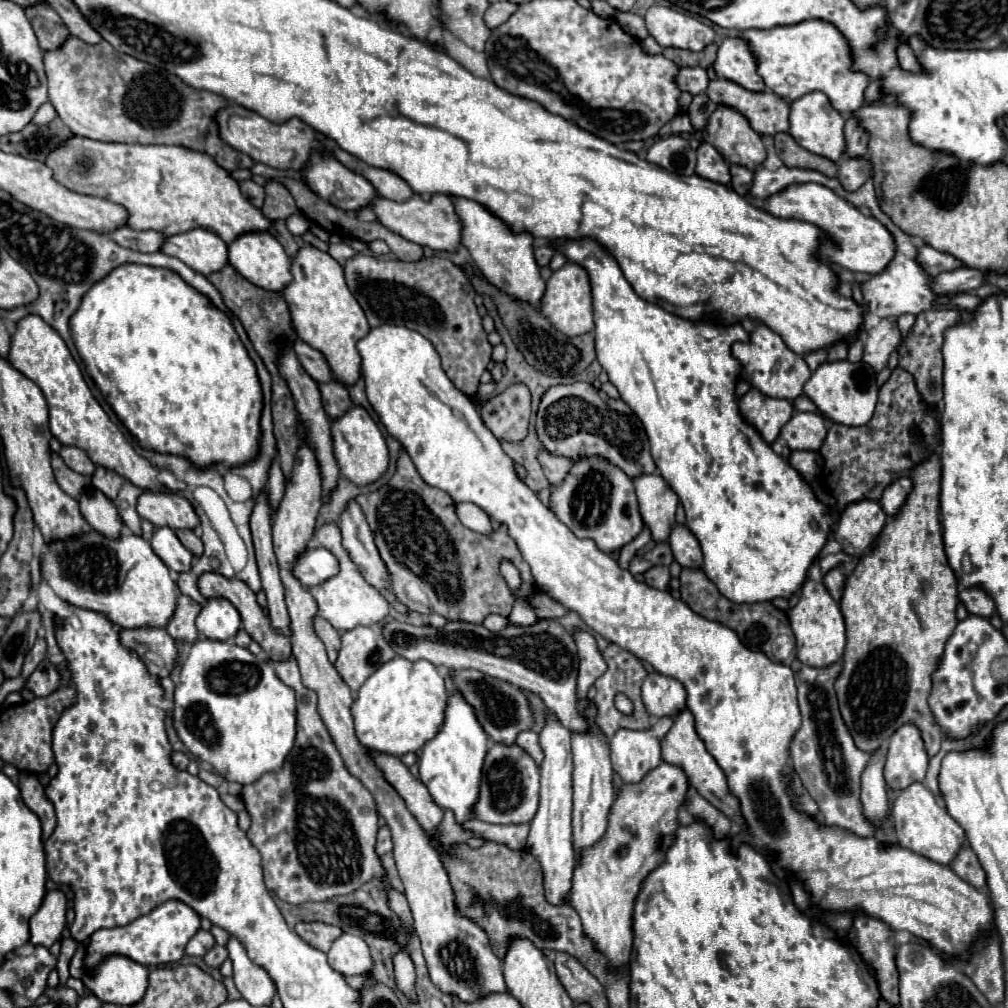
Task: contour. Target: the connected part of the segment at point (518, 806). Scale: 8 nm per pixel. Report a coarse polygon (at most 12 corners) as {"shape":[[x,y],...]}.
{"shape":[[491,744],[477,818],[529,824],[539,768],[519,746]]}

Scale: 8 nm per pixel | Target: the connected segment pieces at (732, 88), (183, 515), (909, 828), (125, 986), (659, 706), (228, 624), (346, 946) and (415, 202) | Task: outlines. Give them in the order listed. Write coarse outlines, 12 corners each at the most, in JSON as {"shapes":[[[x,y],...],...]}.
{"shapes":[[[711,80],[715,104],[739,110],[757,134],[789,130],[781,96]],[[143,492],[141,518],[155,528],[199,526],[199,516],[181,494]],[[921,782],[897,794],[899,846],[949,866],[965,830]],[[109,956],[83,982],[101,1002],[131,1006],[149,968]],[[651,672],[643,704],[655,718],[677,718],[687,690],[675,678]],[[225,598],[209,600],[197,630],[209,640],[231,640],[241,616]],[[341,934],[327,958],[343,976],[373,972],[367,942]],[[451,198],[375,200],[379,222],[419,246],[457,252]]]}

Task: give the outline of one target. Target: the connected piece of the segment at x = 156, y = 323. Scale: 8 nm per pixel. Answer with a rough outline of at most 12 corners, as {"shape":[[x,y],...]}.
{"shape":[[123,264],[71,316],[143,448],[257,456],[261,386],[229,316]]}

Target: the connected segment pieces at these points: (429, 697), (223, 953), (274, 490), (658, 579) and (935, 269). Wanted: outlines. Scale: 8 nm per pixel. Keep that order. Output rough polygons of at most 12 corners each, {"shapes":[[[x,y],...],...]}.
{"shapes":[[[395,656],[351,706],[363,746],[417,752],[449,694],[431,662]],[[213,946],[205,956],[205,964],[221,968],[227,958],[225,946]],[[271,462],[267,490],[273,512],[283,498],[285,478]],[[655,566],[645,572],[645,584],[669,592],[669,568]],[[921,244],[919,262],[933,276],[965,268],[953,254]]]}

